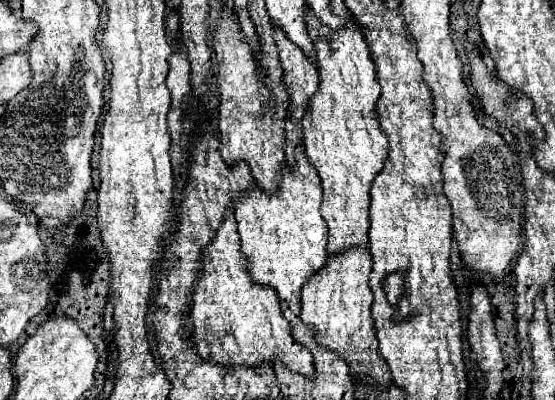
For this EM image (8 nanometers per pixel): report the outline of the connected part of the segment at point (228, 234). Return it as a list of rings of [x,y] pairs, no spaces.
[[[226,209],[224,221],[212,243],[208,243],[202,251],[200,263],[202,269],[198,271],[198,281],[194,283],[190,317],[194,323],[192,337],[202,359],[210,359],[212,363],[222,363],[226,367],[254,367],[266,361],[274,365],[274,361],[282,361],[290,371],[314,379],[312,353],[294,341],[290,323],[280,311],[276,291],[250,281],[232,209]]]

